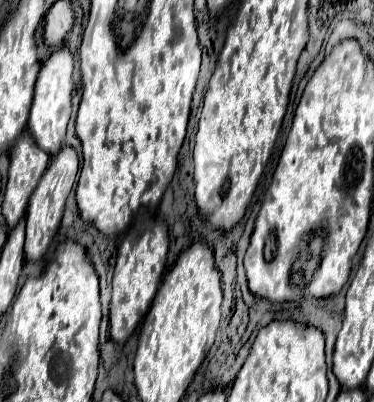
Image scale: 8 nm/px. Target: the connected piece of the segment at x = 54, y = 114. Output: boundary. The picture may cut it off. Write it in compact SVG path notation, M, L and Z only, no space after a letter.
M67 47L55 51L39 71L39 79L35 85L35 99L29 115L29 133L35 143L45 149L49 155L57 155L63 147L63 139L67 133L67 123L71 117L71 91L73 91L73 57Z

